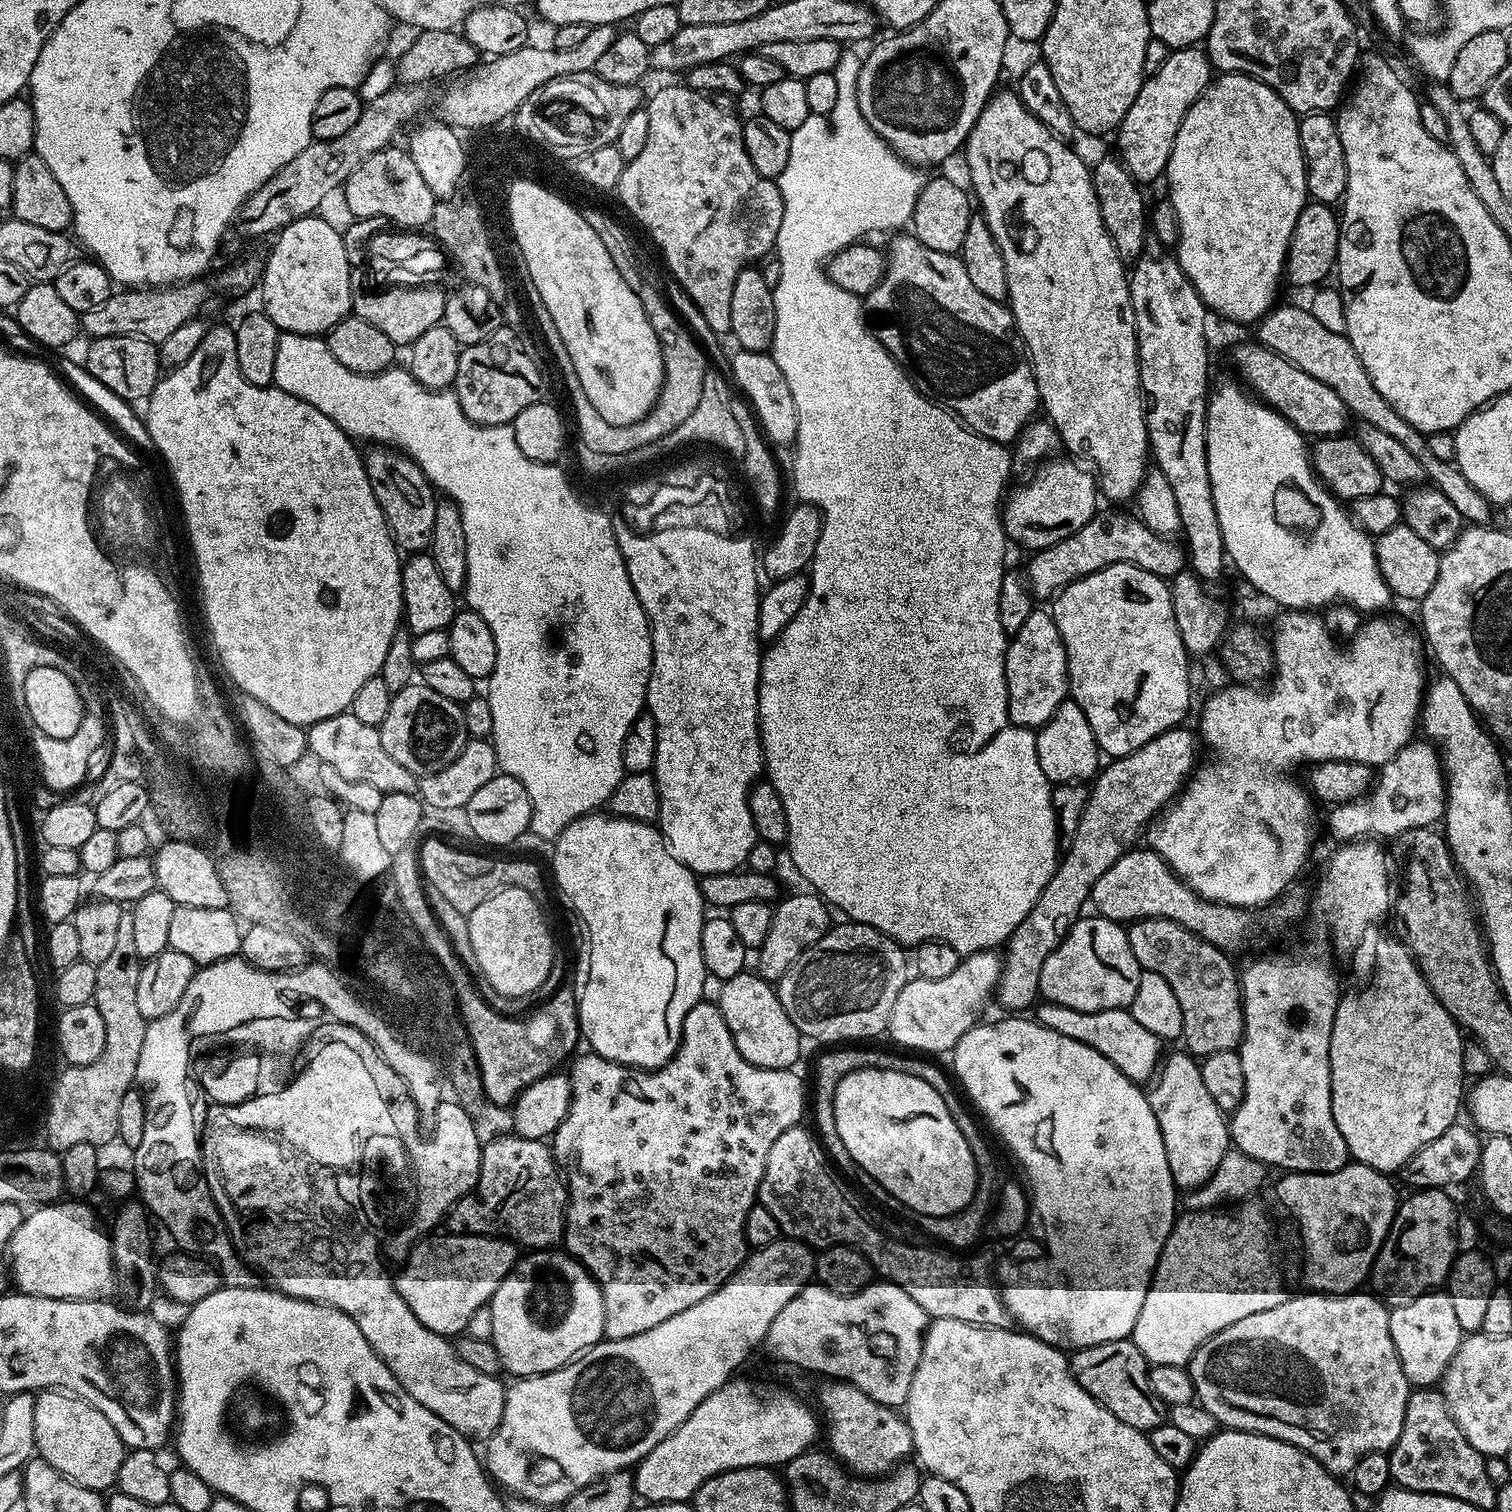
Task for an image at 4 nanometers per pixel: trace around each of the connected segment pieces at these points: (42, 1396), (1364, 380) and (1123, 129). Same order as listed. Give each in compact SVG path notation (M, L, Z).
M44 1390L36 1396L36 1409L34 1410L34 1438L36 1439L36 1452L39 1459L45 1460L54 1470L58 1470L66 1478L86 1486L90 1490L103 1493L104 1488L111 1489L118 1478L118 1470L122 1466L126 1455L126 1445L120 1436L110 1426L106 1414L98 1411L93 1404L87 1404L80 1396L67 1390Z
M1282 304L1273 307L1272 311L1267 312L1255 325L1255 339L1258 343L1264 348L1269 348L1274 354L1286 358L1286 362L1298 366L1298 370L1306 370L1310 378L1318 378L1318 382L1330 386L1330 390L1334 390L1334 394L1342 398L1349 413L1355 419L1357 416L1357 421L1378 426L1378 430L1390 434L1395 441L1406 446L1406 450L1410 450L1410 454L1414 454L1414 458L1422 462L1422 470L1431 487L1446 494L1446 499L1455 506L1458 514L1462 514L1465 522L1472 526L1487 525L1490 509L1488 499L1466 480L1455 463L1434 458L1434 454L1430 454L1428 449L1425 433L1410 426L1410 422L1406 422L1406 418L1402 418L1402 414L1398 414L1398 410L1394 410L1394 406L1386 402L1382 394L1378 394L1374 382L1370 382L1370 374L1366 374L1366 366L1362 366L1362 358L1358 358L1358 350L1354 350L1347 335L1326 330L1307 307Z
M1203 47L1177 48L1169 51L1166 62L1145 79L1138 90L1138 98L1126 110L1120 127L1115 129L1118 158L1133 180L1147 186L1168 171L1170 154L1174 150L1174 138L1186 118L1186 110L1214 79L1214 69Z

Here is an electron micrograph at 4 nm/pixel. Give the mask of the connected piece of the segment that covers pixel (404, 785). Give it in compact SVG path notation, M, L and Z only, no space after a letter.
M352 711L340 712L334 718L322 718L322 722L311 725L307 733L308 752L316 755L320 764L334 766L342 778L366 782L382 793L413 794L417 791L418 778L406 770L406 766L398 766L398 762L386 754L379 728L366 726L366 722L354 718Z

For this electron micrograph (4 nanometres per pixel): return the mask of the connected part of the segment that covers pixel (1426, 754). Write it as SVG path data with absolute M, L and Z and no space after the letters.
M1410 742L1401 752L1394 754L1385 764L1379 765L1378 775L1367 796L1351 800L1349 804L1337 804L1328 816L1328 832L1336 842L1355 842L1365 838L1395 838L1406 834L1406 830L1431 828L1439 825L1444 818L1446 799L1446 773L1442 767L1442 756L1437 745L1431 742L1416 744Z

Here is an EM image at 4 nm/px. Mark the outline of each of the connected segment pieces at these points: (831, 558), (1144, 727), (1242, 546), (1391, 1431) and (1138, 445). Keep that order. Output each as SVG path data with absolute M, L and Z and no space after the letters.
M848 50L841 51L838 58L838 66L832 72L834 74L834 82L838 86L838 102L834 102L834 110L830 110L828 116L810 115L806 118L806 122L802 122L802 126L798 126L791 132L790 158L786 162L786 170L782 170L782 174L778 178L782 202L784 203L784 213L782 214L782 226L778 230L778 238L774 249L775 259L780 265L780 277L772 294L774 310L776 311L776 329L772 335L770 354L778 362L778 366L786 378L786 386L790 386L790 394L794 398L796 417L798 418L798 430L794 441L796 457L792 460L792 484L796 487L796 492L802 498L803 503L811 504L812 507L819 510L822 523L820 525L820 537L818 538L818 550L814 554L810 565L808 600L802 606L802 610L798 610L798 614L794 614L790 626L786 626L784 633L777 640L771 641L769 648L772 649L769 652L767 649L763 653L760 662L760 689L758 690L760 745L764 751L767 783L774 786L774 790L778 794L778 798L782 798L782 806L786 810L786 826L788 827L786 849L788 848L788 856L792 859L793 866L800 871L801 878L808 883L805 885L811 891L823 897L837 913L839 913L838 911L845 912L848 915L845 917L849 921L877 928L882 934L886 934L901 946L915 946L924 943L925 940L946 940L950 946L954 946L954 950L960 952L961 957L966 957L971 956L974 952L999 949L1007 941L1008 937L1012 935L1013 930L1023 922L1026 914L1030 914L1030 910L1034 906L1034 902L1038 902L1046 882L1050 882L1050 878L1056 873L1058 829L1056 827L1056 815L1052 809L1053 785L1046 778L1046 774L1042 774L1042 766L1038 766L1036 732L1031 728L1019 728L1017 724L1012 724L1008 717L1008 691L1006 690L1006 674L1004 673L1004 651L1008 649L1008 640L1002 630L1002 622L998 622L998 594L1002 590L1002 578L1006 571L1004 551L1010 548L1010 541L1004 534L1002 497L1009 487L1008 480L1010 481L1012 476L1012 452L1003 444L987 440L984 436L979 436L977 432L972 431L971 428L961 423L947 408L923 396L916 388L916 385L912 383L912 378L907 371L901 368L900 363L876 339L869 321L866 319L861 297L842 290L842 286L838 286L833 282L824 269L835 252L840 252L846 246L863 241L867 237L864 236L867 232L884 232L887 228L900 228L903 224L905 227L912 219L912 211L918 202L918 194L924 188L925 177L923 175L920 176L921 169L898 156L895 150L868 125L866 118L862 118L862 110L858 106L858 74L860 73L861 63L861 53L848 52Z
M1111 564L1094 574L1083 576L1081 580L1075 580L1072 584L1068 584L1062 591L1056 593L1051 604L1050 611L1058 626L1058 634L1062 634L1062 642L1068 659L1070 698L1078 706L1082 706L1082 714L1086 714L1086 722L1090 722L1090 730L1094 730L1096 744L1105 757L1129 756L1130 753L1137 752L1142 746L1146 746L1146 742L1150 742L1158 734L1185 723L1184 716L1189 715L1187 684L1190 673L1190 666L1188 666L1190 655L1184 649L1178 626L1175 625L1174 606L1171 605L1171 590L1165 577L1142 570L1137 564Z
M1239 383L1236 384L1220 384L1217 388L1215 385L1211 389L1208 397L1208 422L1204 425L1212 501L1214 510L1218 510L1218 526L1222 526L1222 538L1227 559L1231 563L1232 560L1236 563L1236 568L1240 571L1239 575L1250 581L1252 587L1260 592L1261 597L1268 599L1269 596L1274 603L1281 604L1279 607L1284 610L1320 610L1337 602L1352 605L1361 614L1376 614L1384 610L1388 603L1393 603L1394 597L1378 570L1378 558L1373 537L1359 528L1356 521L1352 519L1349 509L1320 483L1319 476L1312 470L1310 448L1306 443L1304 433L1298 431L1282 413L1274 411L1251 391L1245 390Z
M1306 1290L1302 1296L1289 1295L1278 1306L1274 1306L1274 1310L1262 1310L1258 1314L1250 1314L1247 1318L1234 1322L1234 1326L1226 1326L1226 1330L1211 1336L1192 1355L1192 1359L1186 1365L1196 1387L1196 1400L1203 1408L1210 1410L1210 1414L1214 1414L1217 1425L1234 1432L1257 1432L1259 1436L1269 1436L1292 1444L1315 1458L1327 1472L1337 1478L1347 1477L1352 1467L1366 1454L1391 1452L1392 1447L1398 1442L1398 1434L1402 1434L1402 1422L1406 1418L1406 1402L1414 1388L1402 1370L1398 1350L1394 1350L1394 1338L1390 1338L1389 1305L1371 1291L1368 1291L1369 1293L1364 1291L1333 1294Z
M997 91L988 99L988 105L978 114L978 122L970 130L968 139L962 149L962 156L968 159L968 176L972 179L971 191L975 203L980 203L979 211L985 222L990 226L990 234L994 234L994 242L998 242L998 250L1006 262L1006 282L1008 283L1007 307L1014 321L1015 331L1023 340L1029 360L1032 361L1032 373L1036 375L1036 389L1040 392L1040 404L1046 411L1047 419L1058 430L1063 447L1072 452L1081 452L1092 459L1091 467L1098 477L1098 488L1112 500L1131 501L1140 483L1144 481L1150 468L1150 449L1148 446L1148 422L1146 419L1146 400L1140 387L1140 356L1136 352L1136 319L1132 309L1132 299L1128 289L1129 273L1125 261L1116 253L1112 235L1102 222L1102 214L1098 210L1098 198L1094 194L1092 174L1089 165L1061 137L1054 135L1049 128L1034 114L1026 110L1015 91Z

